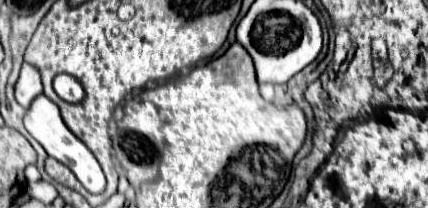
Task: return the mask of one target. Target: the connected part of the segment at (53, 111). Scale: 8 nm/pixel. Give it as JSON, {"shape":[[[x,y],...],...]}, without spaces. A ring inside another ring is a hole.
{"shape":[[[44,94],[36,96],[30,104],[30,108],[26,110],[24,114],[24,126],[26,130],[40,142],[40,146],[48,152],[48,156],[56,158],[58,162],[66,164],[74,174],[76,178],[82,182],[84,188],[88,190],[104,190],[106,186],[106,180],[104,180],[104,174],[102,174],[102,168],[98,166],[98,160],[90,154],[90,150],[68,130],[68,126],[64,126],[64,120],[60,116],[60,110],[58,106],[46,98]]]}

